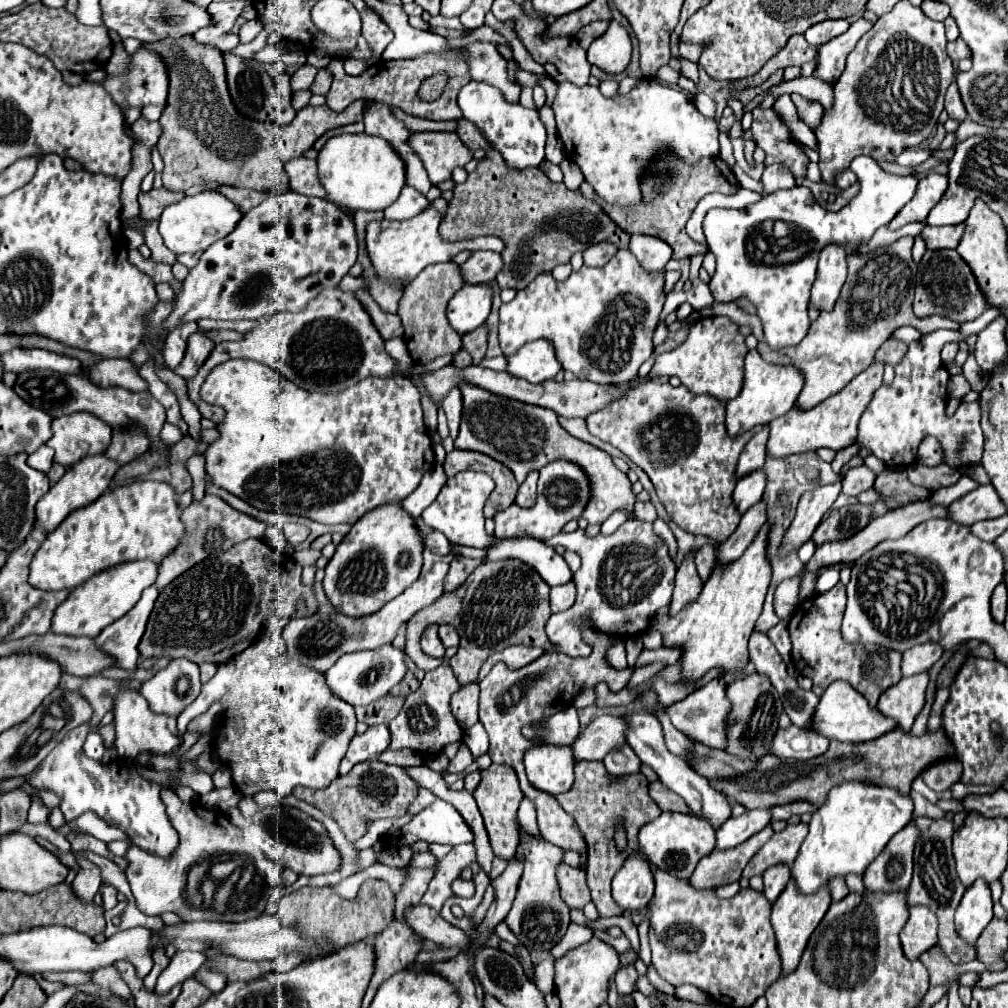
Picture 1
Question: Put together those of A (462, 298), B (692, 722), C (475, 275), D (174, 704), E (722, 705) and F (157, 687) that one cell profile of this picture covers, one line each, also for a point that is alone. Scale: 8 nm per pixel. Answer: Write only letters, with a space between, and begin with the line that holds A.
A
B E
C
D F

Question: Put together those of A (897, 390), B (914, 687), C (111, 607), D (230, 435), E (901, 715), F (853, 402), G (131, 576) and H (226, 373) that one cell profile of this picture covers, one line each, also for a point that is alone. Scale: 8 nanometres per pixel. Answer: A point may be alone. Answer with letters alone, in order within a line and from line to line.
A
B E
C G
D H
F

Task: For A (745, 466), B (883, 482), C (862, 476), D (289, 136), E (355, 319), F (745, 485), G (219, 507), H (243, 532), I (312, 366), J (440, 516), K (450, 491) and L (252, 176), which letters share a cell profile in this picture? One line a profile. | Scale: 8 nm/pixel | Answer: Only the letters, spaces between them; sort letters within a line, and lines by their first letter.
A
B
C
D L
E I
F
G H
J K

